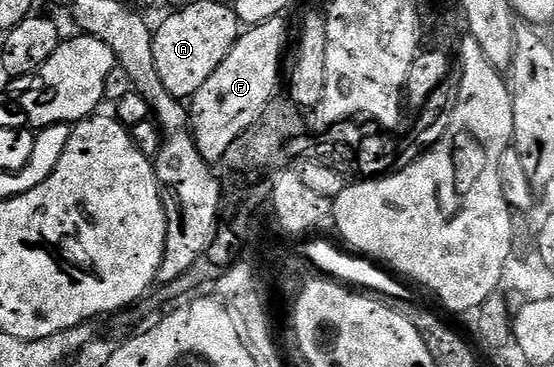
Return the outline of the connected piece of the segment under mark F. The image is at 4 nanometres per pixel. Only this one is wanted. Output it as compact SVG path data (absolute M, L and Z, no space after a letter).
M283 18L271 19L260 23L257 27L248 27L230 49L226 61L214 69L210 81L198 89L198 93L190 100L190 130L192 140L198 145L198 153L209 161L223 159L226 149L238 141L238 137L246 129L250 129L260 119L261 113L273 102L276 82L280 79L280 54L284 51L284 22Z

